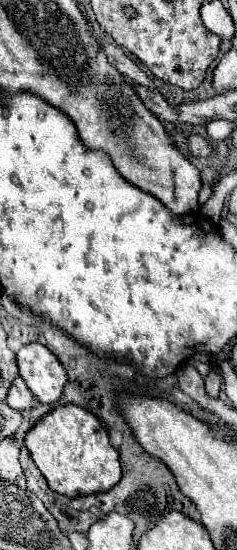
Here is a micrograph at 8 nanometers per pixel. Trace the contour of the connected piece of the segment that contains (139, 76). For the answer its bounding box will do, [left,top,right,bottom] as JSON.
[100,43,156,89]

